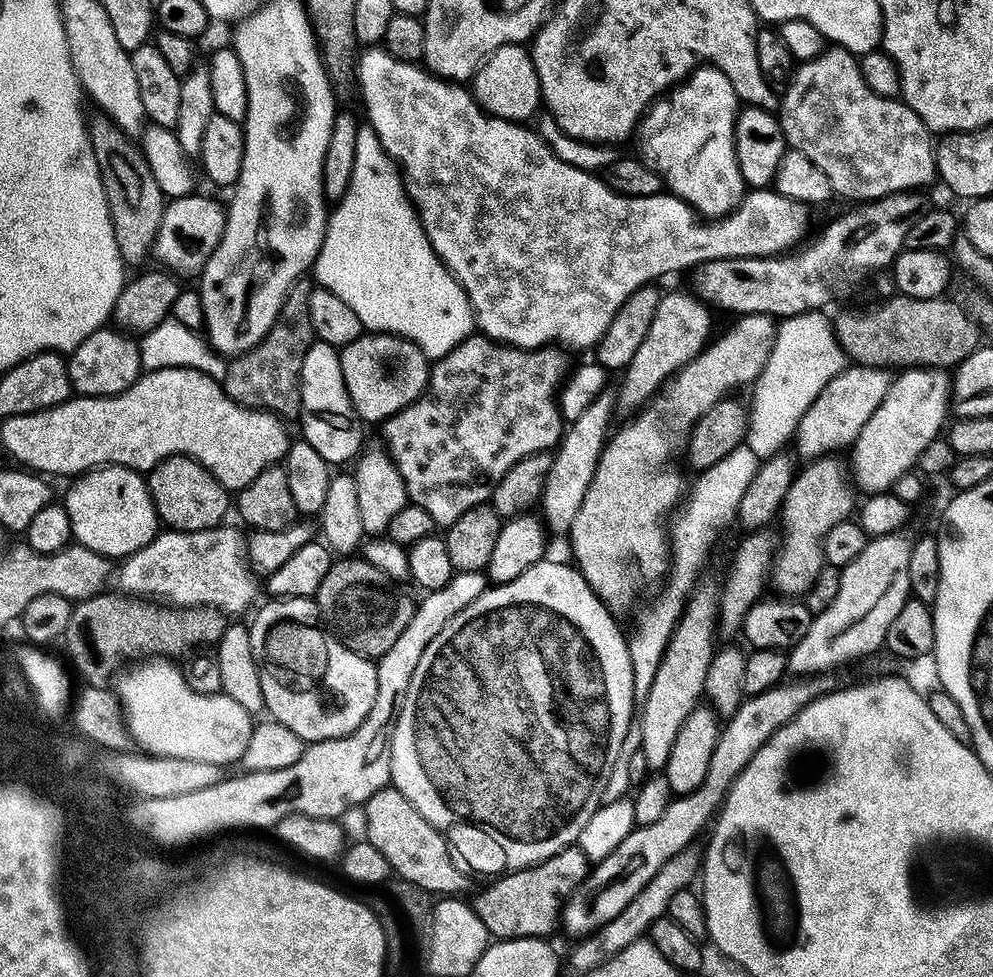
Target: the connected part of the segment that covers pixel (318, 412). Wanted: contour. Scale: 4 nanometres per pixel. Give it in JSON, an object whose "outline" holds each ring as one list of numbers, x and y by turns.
{"outline":[[313,342,310,350,306,350,300,375,299,424,304,431,301,432,302,439,310,442,310,446,314,446,330,466,344,464,347,460,355,461,365,447,365,425,350,402,350,394,342,378,340,353,334,346]]}

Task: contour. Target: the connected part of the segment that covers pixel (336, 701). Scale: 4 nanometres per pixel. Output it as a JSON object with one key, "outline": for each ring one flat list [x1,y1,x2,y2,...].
{"outline":[[289,596,268,603,272,604,261,603,255,609,256,617,250,620,248,629,250,646,260,671,267,715,282,726,294,730,294,734,298,734,298,738,305,742,341,740,366,719,374,706,378,690,376,664,369,657,354,654,354,650,340,645,339,640,322,623,315,599]]}

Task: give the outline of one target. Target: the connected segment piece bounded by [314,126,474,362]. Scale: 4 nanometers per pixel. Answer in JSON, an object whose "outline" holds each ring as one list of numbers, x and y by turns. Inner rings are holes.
{"outline":[[361,126,358,130,358,142,354,146,354,174,350,174,346,194,331,209,324,245,316,256,315,272,315,283,338,294,338,298,358,314,365,329,405,336,428,355,429,361,442,359,447,352,454,350,454,346,473,335,474,317,468,296,433,250,408,198,400,169,380,144,371,126]]}

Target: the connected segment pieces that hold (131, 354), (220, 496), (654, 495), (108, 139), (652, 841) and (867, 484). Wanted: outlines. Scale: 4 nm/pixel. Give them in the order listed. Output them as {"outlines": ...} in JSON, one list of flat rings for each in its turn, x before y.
{"outlines":[[[108,326,90,334,86,342,71,352,67,361,72,390,78,396,116,396,125,392,142,374,139,343,131,335]],[[167,456,161,464,156,465,146,476,148,482,148,493,152,495,152,501,156,507,156,515,161,521,164,520,169,529,177,532,197,532,207,528,217,527,220,520,230,512,230,492,229,489,221,486,206,468,200,465,194,458,189,456]],[[766,314,737,315,732,324,720,337,717,335,699,352,689,364,680,369,664,387,631,417,629,424,611,433,597,462,597,470,586,490,585,501,574,518,570,537,572,552,576,555,575,567,586,578,586,582,604,601,613,613,620,614,623,608,631,606,636,598,635,588,646,584,656,584,665,579,670,572,670,532,666,521,670,513,681,503,680,491,686,484,680,481,676,472,660,472,667,460,685,451,688,433,710,409,729,395,731,388,740,388,743,384,755,382,772,353,776,341,777,321]],[[96,114,93,120,91,117,87,121,87,126,120,257,125,265,140,264,144,259,149,259,152,244,156,241,166,203,164,191,158,182,154,182,154,174,150,174,150,166,143,152,110,117]],[[821,674,792,682,796,684,781,682,762,694,747,697,740,709,727,717,720,729,720,737,712,751,704,784,690,794,674,798,670,806,666,806,666,814,662,814,658,822,633,827,631,834,622,838,622,842,618,842,609,856,591,865,588,877,572,891,562,905,562,928,576,936,575,938,583,938,610,922,610,918,618,918,618,914,622,914,622,910,630,906,634,894,638,894,638,890,642,890,642,886,646,886,646,882,650,882,650,878,654,878,654,874,658,874,658,870,662,870,662,866,666,866,666,862,670,862,674,854,689,847,700,828,709,825,723,805,732,783,742,769,752,763,754,754,761,746,775,736,781,726,793,720,811,700,833,691,832,679,831,675]],[[909,368,901,371,889,386,886,398,882,398,882,406,870,414,870,422,862,426,856,443,851,445,851,483,857,489,860,487,864,494,879,494,889,491,894,482,913,471,922,450,941,435,944,419,950,416,951,395,952,382,945,369]]]}

